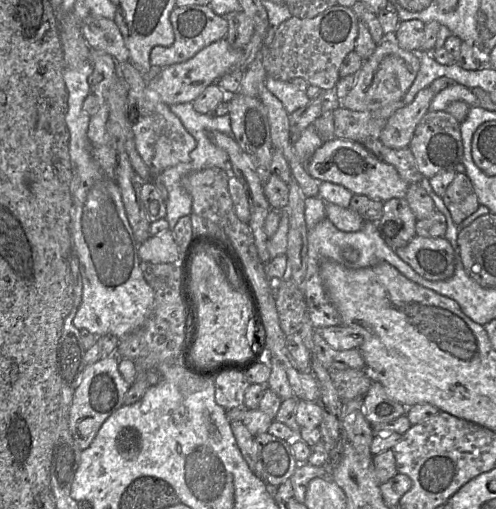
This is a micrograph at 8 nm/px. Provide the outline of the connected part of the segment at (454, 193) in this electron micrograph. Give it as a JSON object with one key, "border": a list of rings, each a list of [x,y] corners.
{"border":[[[456,172],[454,179],[440,198],[457,226],[475,213],[480,206],[470,179],[462,172]]]}

